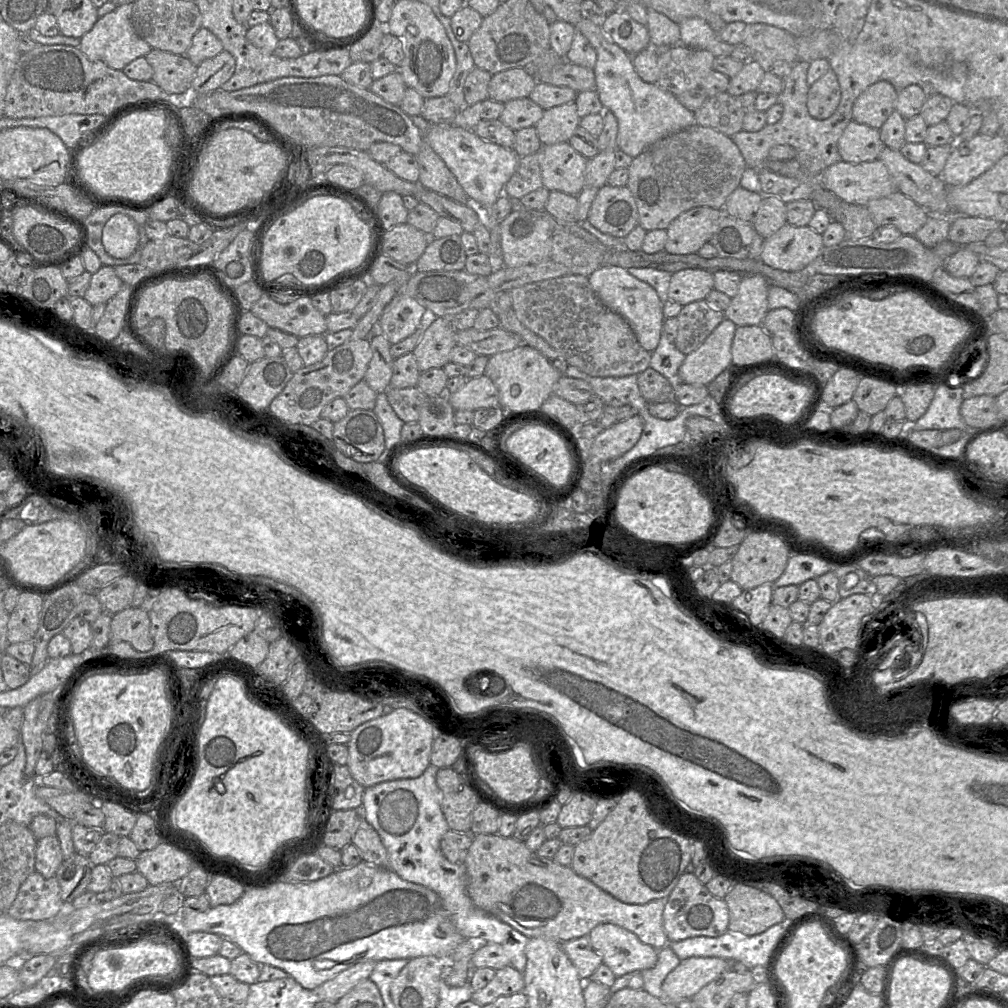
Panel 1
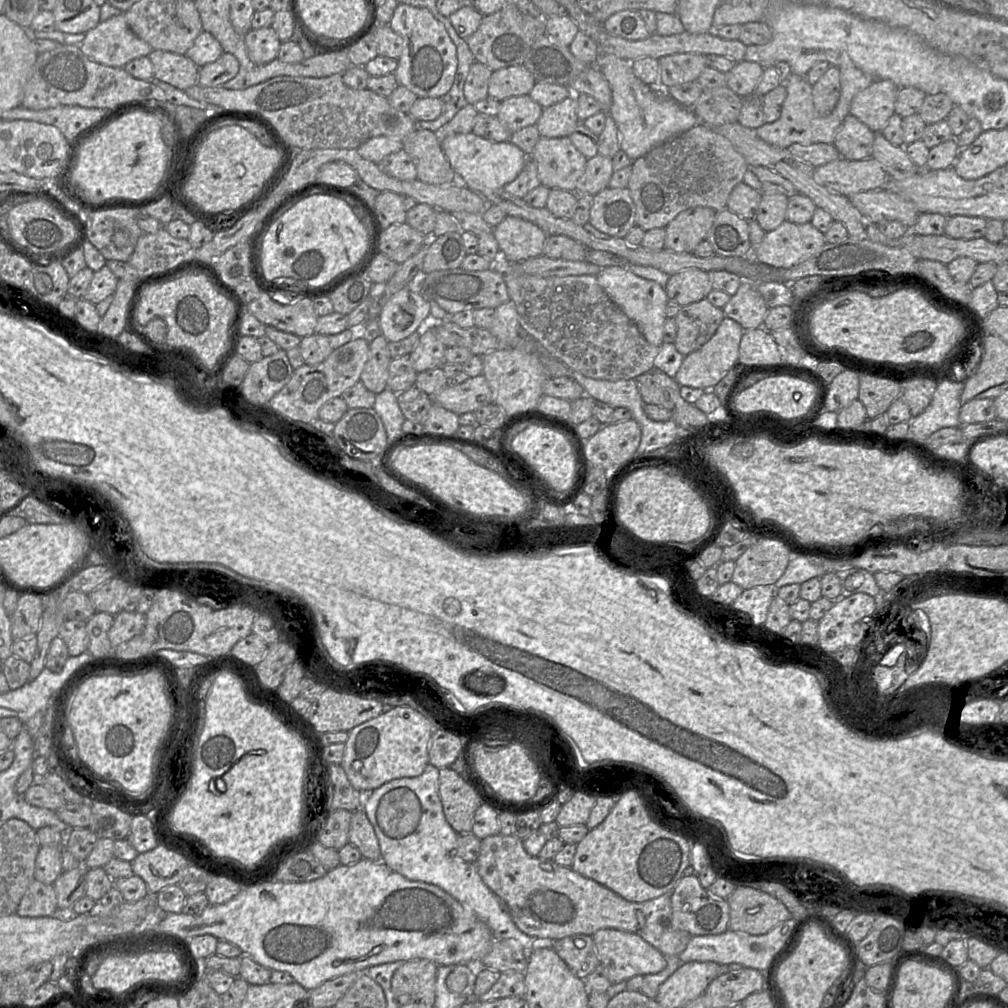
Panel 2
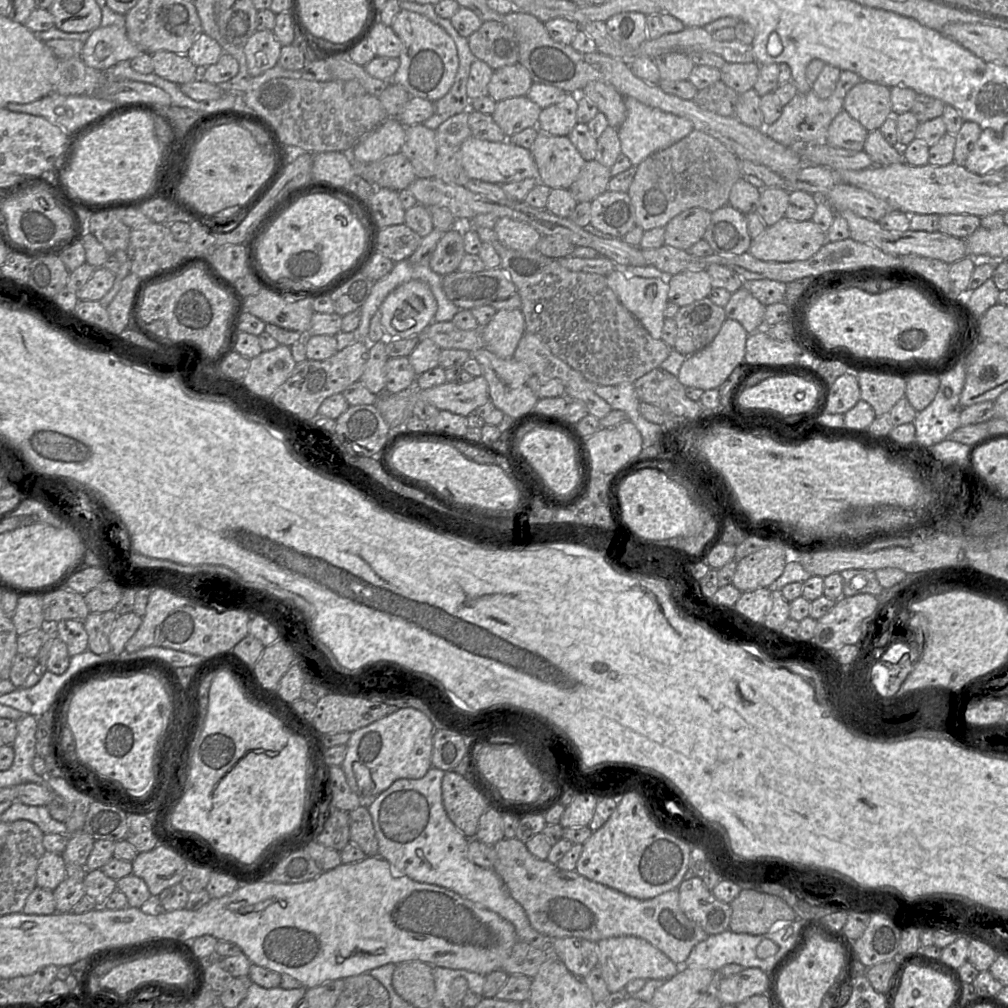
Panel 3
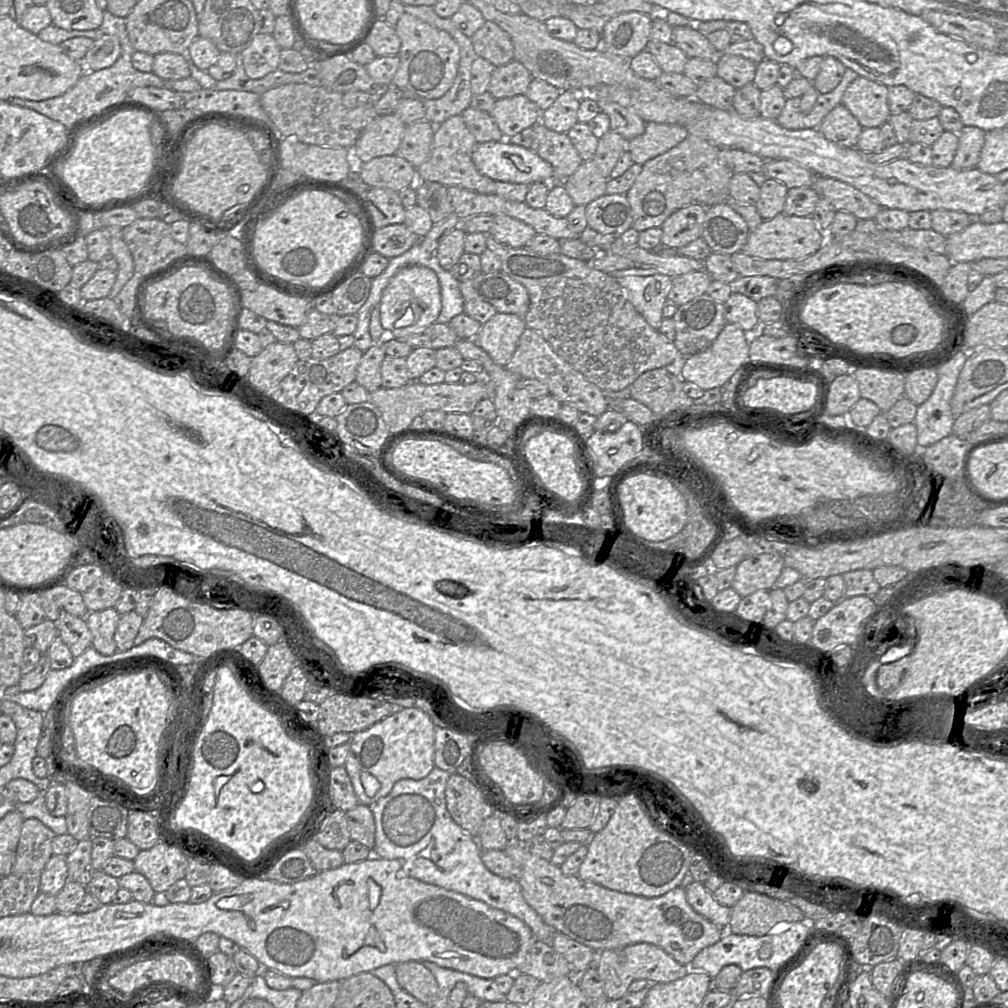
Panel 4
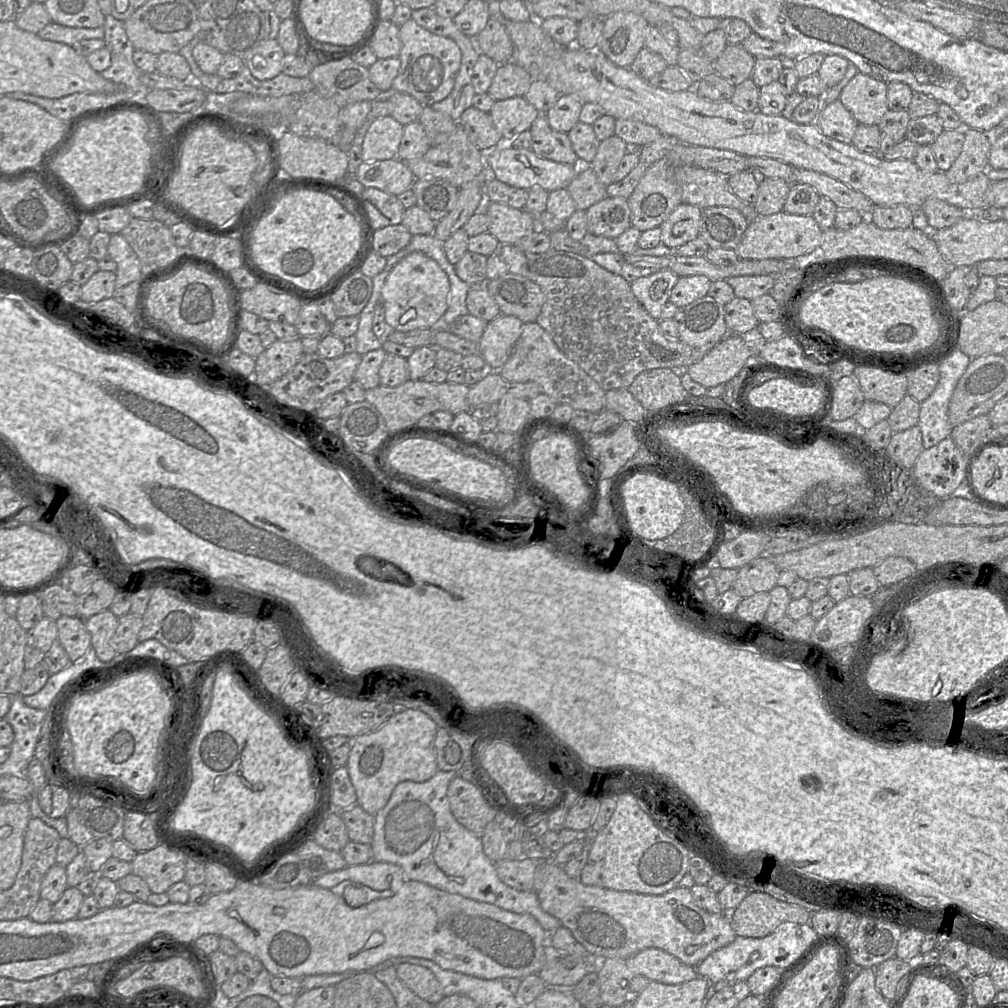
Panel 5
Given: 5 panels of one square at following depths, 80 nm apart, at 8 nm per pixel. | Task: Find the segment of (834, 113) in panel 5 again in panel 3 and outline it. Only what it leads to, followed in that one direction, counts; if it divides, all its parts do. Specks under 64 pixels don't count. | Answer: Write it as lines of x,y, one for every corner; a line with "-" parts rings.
842,110
828,128
826,143
846,150
863,151
868,133
859,121

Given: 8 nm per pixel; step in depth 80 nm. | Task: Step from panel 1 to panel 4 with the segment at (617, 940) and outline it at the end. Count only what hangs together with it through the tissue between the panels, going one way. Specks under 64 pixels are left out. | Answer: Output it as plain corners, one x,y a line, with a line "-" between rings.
636,943
622,949
608,949
597,952
595,967
604,982
608,999
621,999
628,993
629,985
638,979
650,983
669,983
689,973
689,966
680,964
662,948
649,943

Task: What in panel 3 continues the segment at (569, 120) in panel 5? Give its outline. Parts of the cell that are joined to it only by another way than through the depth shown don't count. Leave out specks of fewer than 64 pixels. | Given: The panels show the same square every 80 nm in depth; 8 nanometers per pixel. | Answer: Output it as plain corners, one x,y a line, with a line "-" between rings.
566,93
561,102
542,109
537,127
551,135
567,136
578,123
577,109
578,96

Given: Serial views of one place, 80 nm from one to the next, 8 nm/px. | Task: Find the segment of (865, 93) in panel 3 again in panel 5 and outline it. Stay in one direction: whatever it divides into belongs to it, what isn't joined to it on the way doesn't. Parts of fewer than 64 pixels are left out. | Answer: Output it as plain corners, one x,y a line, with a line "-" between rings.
860,72
844,87
839,100
862,125
878,125
889,110
887,84

